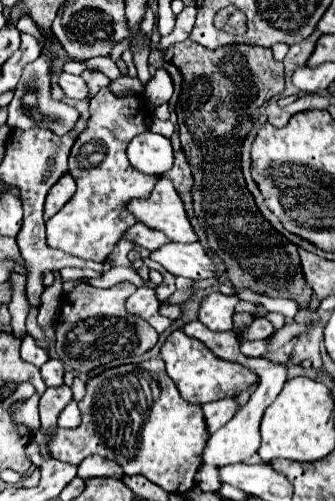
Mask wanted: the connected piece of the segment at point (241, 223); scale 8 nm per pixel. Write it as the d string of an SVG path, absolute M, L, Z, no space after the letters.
M191 39L171 45L163 53L163 61L173 63L183 75L181 95L179 95L175 111L179 117L181 147L189 159L189 165L195 177L195 187L191 191L193 209L207 233L209 247L225 261L225 269L227 269L225 273L229 275L233 287L247 287L255 293L263 293L269 297L293 299L301 309L309 307L313 291L305 281L297 247L289 243L283 235L279 235L261 217L251 193L245 187L245 179L241 175L243 139L251 131L253 119L259 117L259 107L267 103L271 97L283 93L283 63L275 61L271 49L265 49L265 47L225 45L225 47L211 51L193 43Z

